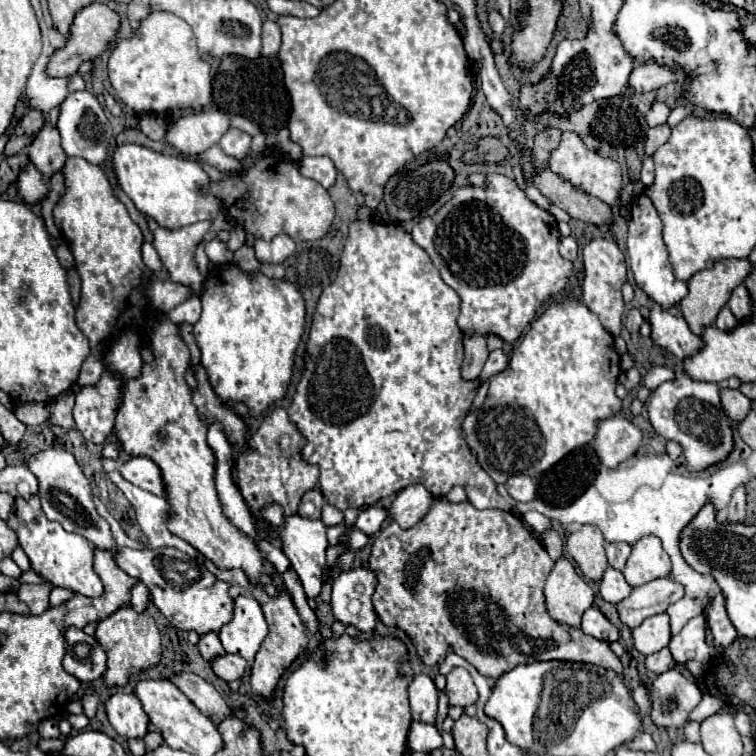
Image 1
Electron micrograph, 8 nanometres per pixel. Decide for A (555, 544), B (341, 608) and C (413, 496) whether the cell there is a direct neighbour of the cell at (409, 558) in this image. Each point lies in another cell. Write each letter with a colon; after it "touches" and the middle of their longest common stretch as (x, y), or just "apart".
A: touches (545, 549)
B: touches (374, 590)
C: touches (417, 522)

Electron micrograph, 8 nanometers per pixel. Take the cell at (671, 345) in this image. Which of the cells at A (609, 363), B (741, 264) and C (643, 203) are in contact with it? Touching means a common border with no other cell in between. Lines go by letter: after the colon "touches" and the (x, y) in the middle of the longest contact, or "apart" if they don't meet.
A: apart
B: touches (688, 325)
C: touches (663, 307)

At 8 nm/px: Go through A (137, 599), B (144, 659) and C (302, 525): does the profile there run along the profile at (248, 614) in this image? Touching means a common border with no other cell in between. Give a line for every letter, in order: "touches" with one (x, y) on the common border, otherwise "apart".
A: apart
B: apart
C: apart

